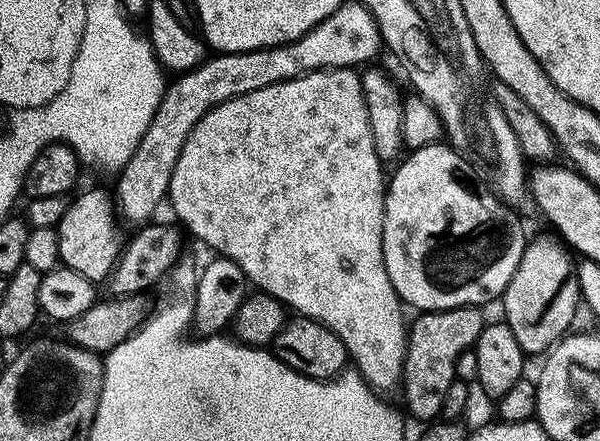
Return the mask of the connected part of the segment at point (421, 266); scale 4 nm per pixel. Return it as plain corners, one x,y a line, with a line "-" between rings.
449,144
425,145
413,150
409,156
396,167
399,168
391,181
389,178
385,194
385,227
382,229
385,271
399,300
423,313
478,307
493,297
494,300
501,298
512,275
516,275
516,267
520,267
520,259
528,251
522,227
514,218
515,210
498,197
468,184
472,177
471,162

